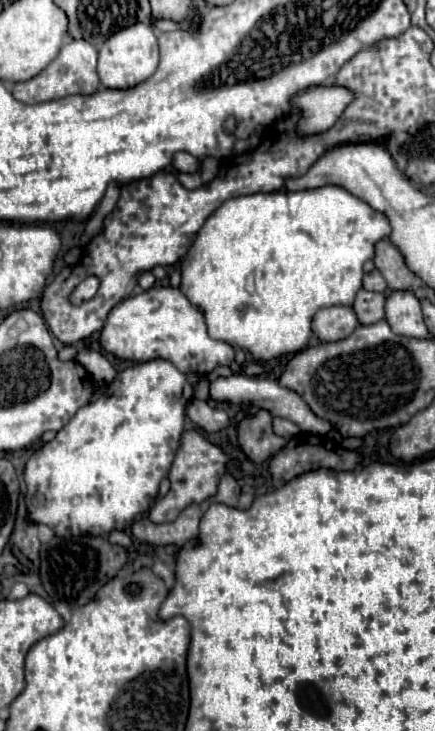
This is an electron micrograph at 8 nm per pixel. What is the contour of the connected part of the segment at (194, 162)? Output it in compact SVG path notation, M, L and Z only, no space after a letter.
M181 152L175 156L175 162L173 166L179 170L179 172L197 172L201 168L201 160L197 160L195 156L191 156L189 152Z

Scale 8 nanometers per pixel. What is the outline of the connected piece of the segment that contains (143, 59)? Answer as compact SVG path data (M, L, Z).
M133 24L125 30L119 30L111 38L105 40L105 44L99 50L99 64L97 74L101 78L101 84L105 88L131 88L147 80L159 64L159 48L157 48L157 36L149 24Z

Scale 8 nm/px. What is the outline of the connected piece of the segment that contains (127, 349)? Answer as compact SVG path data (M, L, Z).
M153 286L137 296L117 304L103 326L101 346L117 358L131 362L147 362L153 358L165 358L177 366L183 374L203 376L215 366L229 366L235 360L235 350L227 342L213 340L207 334L205 318L197 306L193 306L179 288Z

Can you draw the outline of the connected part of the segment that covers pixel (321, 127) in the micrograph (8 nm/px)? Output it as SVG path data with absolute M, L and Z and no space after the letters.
M317 86L301 92L293 98L293 104L303 112L303 118L299 120L299 134L309 136L329 130L351 100L353 94L337 86Z

